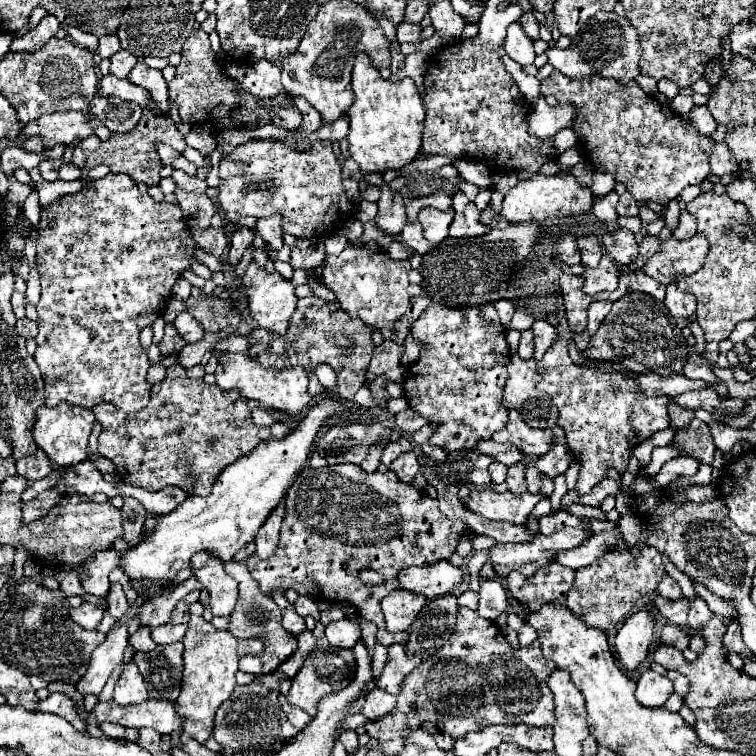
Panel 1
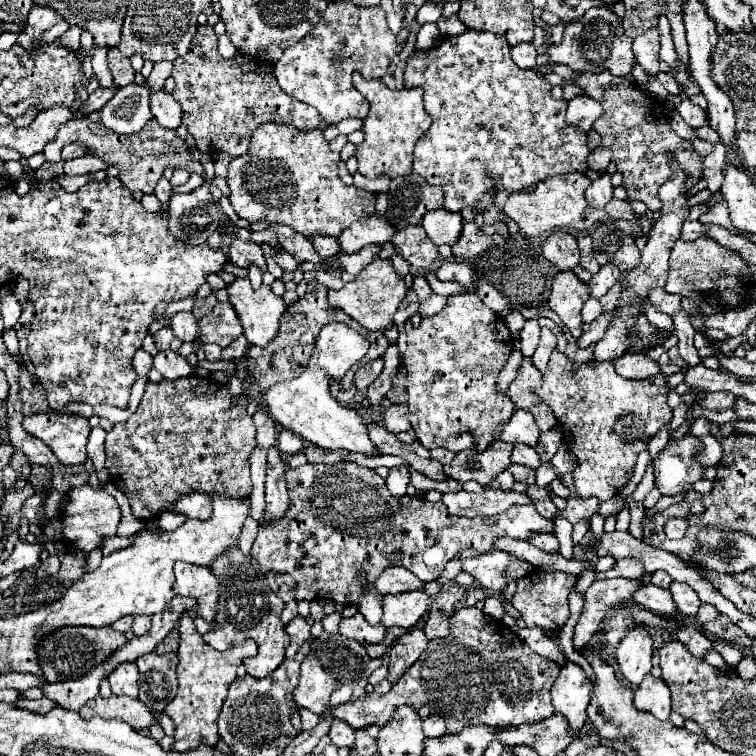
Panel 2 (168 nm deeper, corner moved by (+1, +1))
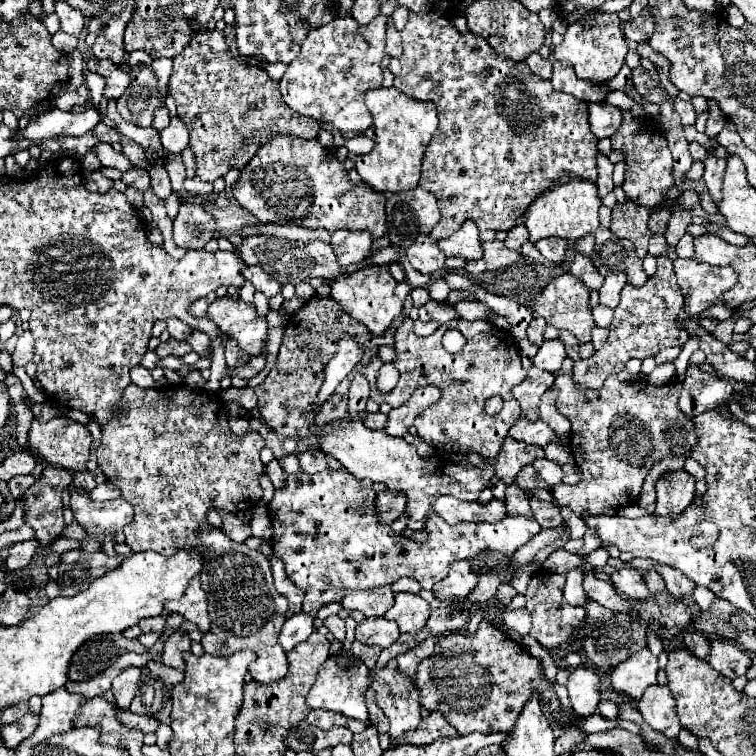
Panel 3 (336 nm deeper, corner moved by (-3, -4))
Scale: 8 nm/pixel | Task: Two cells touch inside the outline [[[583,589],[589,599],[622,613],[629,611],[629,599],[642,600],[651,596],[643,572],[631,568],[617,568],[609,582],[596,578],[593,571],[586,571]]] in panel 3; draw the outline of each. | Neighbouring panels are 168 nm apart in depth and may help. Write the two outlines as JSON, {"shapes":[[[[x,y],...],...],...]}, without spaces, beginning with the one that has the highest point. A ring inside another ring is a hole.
{"shapes":[[[[617,568],[609,580],[618,593],[624,594],[629,599],[645,599],[651,596],[643,572],[631,568]]],[[[593,571],[585,572],[583,577],[583,589],[589,599],[598,602],[601,606],[622,613],[630,609],[630,604],[626,596],[622,593],[618,593],[610,581],[603,582],[596,578]]]]}

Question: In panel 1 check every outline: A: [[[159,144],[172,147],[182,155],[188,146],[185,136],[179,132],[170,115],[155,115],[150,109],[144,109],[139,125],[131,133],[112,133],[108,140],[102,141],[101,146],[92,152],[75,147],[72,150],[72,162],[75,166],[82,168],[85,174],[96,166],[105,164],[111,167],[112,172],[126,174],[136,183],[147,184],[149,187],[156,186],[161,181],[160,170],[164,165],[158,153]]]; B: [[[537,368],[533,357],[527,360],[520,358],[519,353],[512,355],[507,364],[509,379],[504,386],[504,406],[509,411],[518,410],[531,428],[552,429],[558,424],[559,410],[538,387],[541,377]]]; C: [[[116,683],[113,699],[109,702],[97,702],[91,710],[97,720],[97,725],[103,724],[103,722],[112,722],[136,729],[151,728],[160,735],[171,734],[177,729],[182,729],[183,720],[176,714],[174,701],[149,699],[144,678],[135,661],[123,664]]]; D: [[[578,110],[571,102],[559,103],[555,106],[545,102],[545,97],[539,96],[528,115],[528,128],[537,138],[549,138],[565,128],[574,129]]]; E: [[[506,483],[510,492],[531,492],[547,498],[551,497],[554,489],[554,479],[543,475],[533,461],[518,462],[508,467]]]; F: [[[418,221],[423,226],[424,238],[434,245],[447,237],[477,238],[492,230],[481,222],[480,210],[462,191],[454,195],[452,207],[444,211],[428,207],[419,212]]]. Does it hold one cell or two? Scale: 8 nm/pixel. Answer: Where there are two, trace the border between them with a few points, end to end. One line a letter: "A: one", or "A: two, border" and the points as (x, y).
A: one
B: one
C: two, border (148, 699), (139, 703), (127, 704), (112, 700)
D: one
E: two, border (527, 462), (525, 483), (528, 491)
F: two, border (452, 206), (453, 219), (447, 230), (448, 236)

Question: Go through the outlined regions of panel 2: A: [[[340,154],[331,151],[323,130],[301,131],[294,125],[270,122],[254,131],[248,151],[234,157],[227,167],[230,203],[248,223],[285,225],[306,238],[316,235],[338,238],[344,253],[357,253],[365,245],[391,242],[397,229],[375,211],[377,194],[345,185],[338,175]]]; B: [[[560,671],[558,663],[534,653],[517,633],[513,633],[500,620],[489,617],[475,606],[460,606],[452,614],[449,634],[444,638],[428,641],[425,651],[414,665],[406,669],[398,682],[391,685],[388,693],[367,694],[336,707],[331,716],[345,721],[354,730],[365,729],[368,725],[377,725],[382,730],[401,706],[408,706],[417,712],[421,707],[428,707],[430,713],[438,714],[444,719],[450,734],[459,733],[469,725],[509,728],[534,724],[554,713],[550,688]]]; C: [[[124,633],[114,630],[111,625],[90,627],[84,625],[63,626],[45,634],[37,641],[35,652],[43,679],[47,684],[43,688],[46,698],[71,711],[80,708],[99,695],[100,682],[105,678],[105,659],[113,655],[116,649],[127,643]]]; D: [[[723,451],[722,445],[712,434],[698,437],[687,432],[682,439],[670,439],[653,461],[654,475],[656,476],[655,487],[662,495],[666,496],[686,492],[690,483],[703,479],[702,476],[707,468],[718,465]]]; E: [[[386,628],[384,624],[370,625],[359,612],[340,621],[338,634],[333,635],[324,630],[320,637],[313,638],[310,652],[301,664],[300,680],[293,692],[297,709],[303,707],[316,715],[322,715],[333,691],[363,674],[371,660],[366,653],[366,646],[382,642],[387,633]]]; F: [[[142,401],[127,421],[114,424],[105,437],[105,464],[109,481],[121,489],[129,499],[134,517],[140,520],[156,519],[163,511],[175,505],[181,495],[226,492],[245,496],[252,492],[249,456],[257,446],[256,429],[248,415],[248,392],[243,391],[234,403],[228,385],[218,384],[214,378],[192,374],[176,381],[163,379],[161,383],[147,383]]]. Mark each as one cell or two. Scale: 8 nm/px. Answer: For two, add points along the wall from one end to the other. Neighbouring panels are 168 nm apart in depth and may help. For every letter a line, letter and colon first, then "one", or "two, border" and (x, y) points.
A: two, border (374, 213), (358, 218), (350, 223), (338, 237)
B: one
C: two, border (104, 662), (99, 662), (79, 677), (47, 683)
D: two, border (701, 437), (702, 447), (696, 457), (707, 467)
E: two, border (338, 634), (352, 640), (365, 646)
F: one

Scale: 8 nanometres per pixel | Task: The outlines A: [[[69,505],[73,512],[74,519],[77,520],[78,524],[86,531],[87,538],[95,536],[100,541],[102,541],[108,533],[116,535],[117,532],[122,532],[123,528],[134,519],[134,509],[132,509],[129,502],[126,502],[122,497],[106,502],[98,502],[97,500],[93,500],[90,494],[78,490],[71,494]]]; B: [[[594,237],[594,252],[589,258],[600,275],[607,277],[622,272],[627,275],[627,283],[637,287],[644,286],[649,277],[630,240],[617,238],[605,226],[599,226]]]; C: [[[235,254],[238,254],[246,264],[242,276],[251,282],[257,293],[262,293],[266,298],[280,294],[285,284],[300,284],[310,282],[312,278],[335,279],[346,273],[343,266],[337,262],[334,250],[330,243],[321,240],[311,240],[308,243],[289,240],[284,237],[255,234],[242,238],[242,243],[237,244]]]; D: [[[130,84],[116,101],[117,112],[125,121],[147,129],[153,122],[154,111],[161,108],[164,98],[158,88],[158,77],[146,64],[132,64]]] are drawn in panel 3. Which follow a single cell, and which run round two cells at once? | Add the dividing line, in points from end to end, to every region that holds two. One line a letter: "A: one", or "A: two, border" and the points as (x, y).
A: one
B: one
C: two, border (246, 265), (259, 265), (282, 285)
D: one

